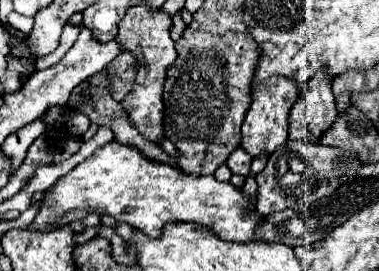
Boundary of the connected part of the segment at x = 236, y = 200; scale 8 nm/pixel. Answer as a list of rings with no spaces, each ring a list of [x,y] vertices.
[[[112,139],[58,179],[46,193],[30,229],[48,231],[82,219],[86,213],[108,213],[118,221],[142,229],[148,237],[160,237],[162,227],[170,221],[190,221],[212,229],[226,241],[252,243],[256,241],[256,227],[264,221],[264,215],[254,207],[256,197],[246,195],[232,183],[222,183],[214,175],[188,175],[180,167],[152,161],[136,151],[136,147],[124,147],[124,143]]]

